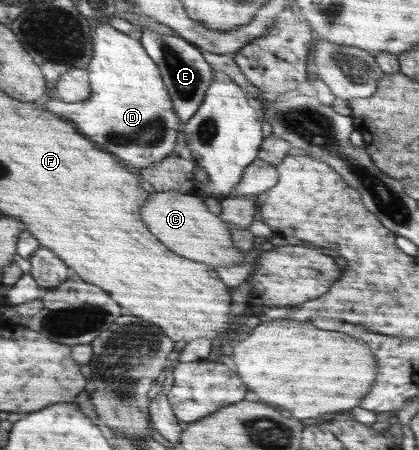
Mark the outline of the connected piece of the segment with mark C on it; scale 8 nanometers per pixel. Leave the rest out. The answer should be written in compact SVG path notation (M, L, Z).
M168 190L150 193L141 208L140 216L150 234L154 234L159 242L180 257L211 267L236 266L245 260L245 253L238 252L232 242L229 226L208 210L207 204L197 192L189 194Z

